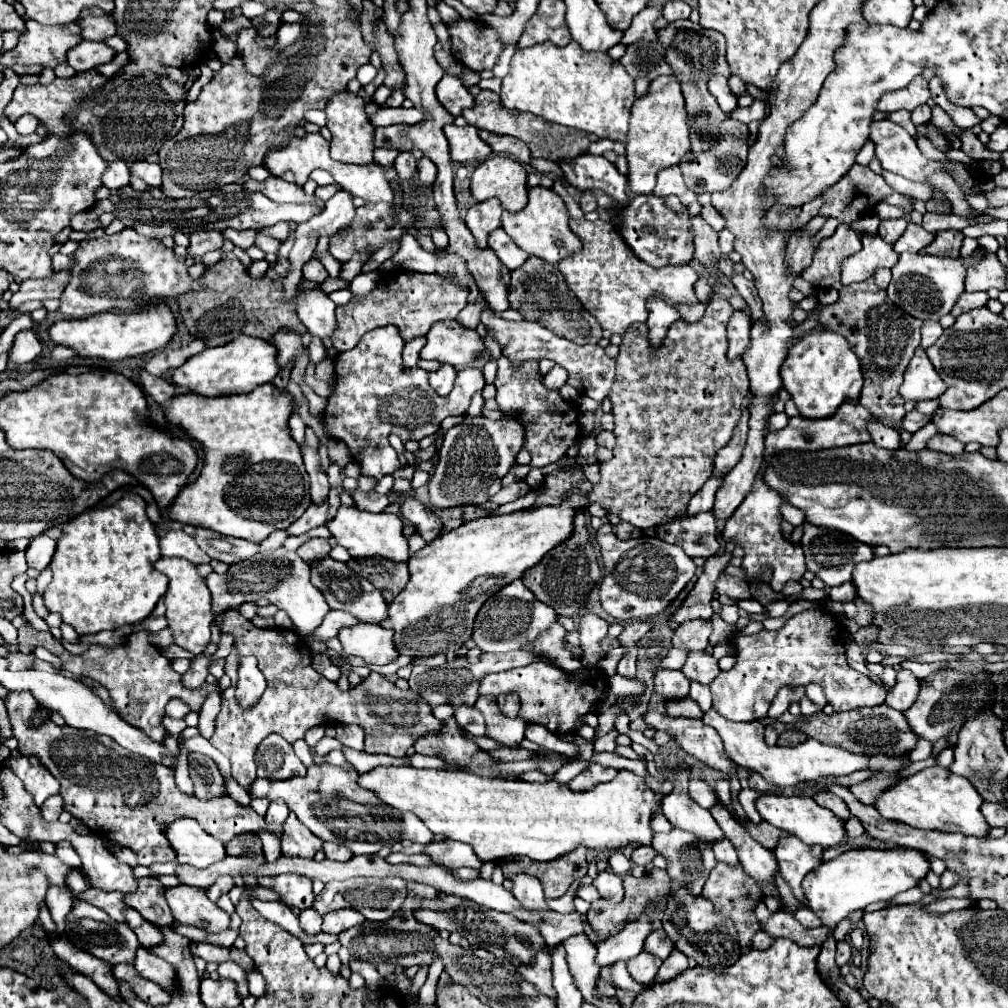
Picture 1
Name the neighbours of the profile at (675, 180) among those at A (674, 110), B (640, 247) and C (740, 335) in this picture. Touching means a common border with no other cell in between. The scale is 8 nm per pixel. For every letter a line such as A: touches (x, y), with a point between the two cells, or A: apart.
A: touches (657, 175)
B: touches (671, 194)
C: apart

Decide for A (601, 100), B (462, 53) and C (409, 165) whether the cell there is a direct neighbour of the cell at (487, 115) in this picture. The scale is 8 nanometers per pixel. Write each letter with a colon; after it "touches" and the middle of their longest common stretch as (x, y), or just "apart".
A: touches (545, 119)
B: apart
C: apart

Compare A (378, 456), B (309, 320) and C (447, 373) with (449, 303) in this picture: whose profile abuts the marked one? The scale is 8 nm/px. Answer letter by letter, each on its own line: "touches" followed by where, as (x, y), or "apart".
A: touches (371, 330)
B: touches (335, 320)
C: apart

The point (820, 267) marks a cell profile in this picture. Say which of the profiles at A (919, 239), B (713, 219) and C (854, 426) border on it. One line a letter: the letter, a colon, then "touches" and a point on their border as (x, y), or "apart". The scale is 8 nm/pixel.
A: apart
B: apart
C: apart

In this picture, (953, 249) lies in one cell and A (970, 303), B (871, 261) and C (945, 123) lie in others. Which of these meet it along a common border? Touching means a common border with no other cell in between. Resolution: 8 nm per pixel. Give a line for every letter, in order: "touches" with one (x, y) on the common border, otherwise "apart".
A: apart
B: apart
C: apart

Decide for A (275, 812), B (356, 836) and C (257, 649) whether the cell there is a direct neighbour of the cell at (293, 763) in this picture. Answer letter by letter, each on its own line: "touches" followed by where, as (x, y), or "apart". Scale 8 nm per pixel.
A: apart
B: touches (284, 778)
C: touches (261, 741)

